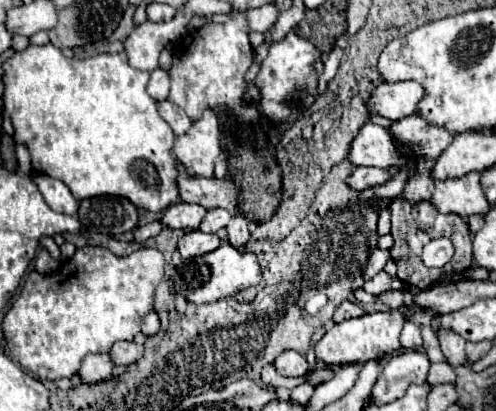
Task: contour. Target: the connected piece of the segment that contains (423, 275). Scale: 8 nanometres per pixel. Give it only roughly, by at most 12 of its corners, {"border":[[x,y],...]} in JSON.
{"border":[[394,200],[392,260],[414,288],[434,282],[422,264],[414,206]]}

